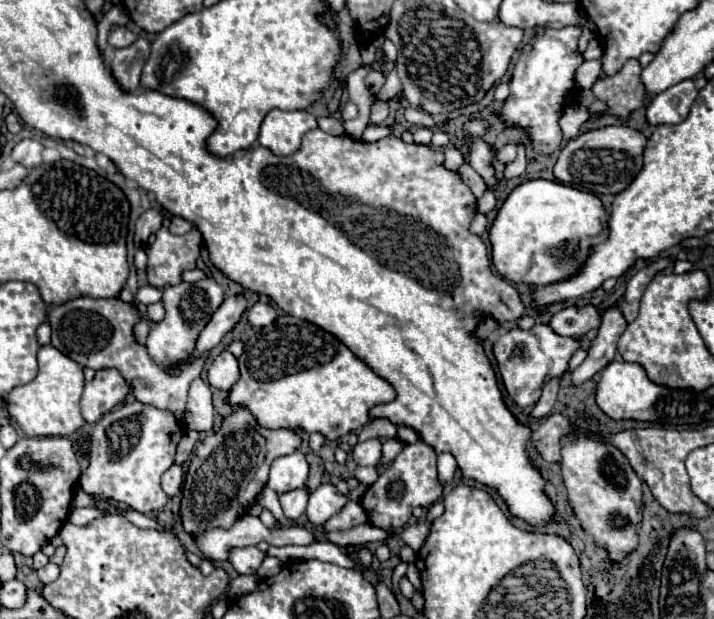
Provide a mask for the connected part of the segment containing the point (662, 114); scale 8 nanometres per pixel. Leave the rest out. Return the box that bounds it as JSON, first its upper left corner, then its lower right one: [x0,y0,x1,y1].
[645,80,697,126]

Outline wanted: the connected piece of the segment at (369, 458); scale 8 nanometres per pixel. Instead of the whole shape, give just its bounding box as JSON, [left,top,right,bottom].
[353,438,381,466]

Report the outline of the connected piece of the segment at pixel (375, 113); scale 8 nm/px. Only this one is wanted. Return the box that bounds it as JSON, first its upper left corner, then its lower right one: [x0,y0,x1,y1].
[371,100,387,124]

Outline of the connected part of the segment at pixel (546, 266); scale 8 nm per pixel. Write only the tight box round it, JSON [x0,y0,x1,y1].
[489,180,609,286]

